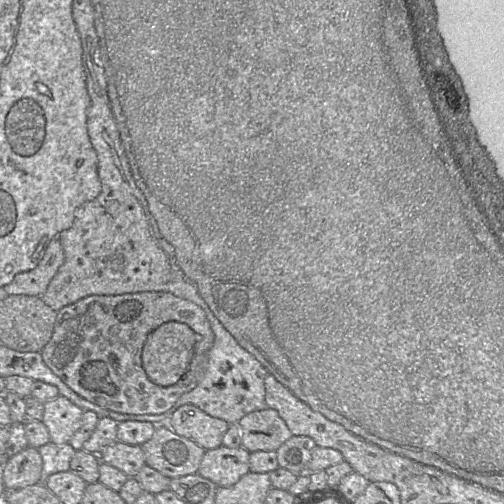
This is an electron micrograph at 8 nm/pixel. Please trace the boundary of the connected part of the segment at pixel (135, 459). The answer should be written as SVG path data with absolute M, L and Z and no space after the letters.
M120 441L103 448L98 454L100 462L109 464L128 477L136 477L145 465L145 456L140 445L129 445Z

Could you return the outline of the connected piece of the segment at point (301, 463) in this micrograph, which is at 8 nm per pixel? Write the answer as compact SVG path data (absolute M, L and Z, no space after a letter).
M293 435L276 450L278 465L296 475L307 474L307 464L316 447L311 437Z

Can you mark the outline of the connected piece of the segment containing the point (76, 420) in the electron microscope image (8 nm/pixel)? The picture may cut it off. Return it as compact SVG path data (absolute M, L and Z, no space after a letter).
M61 395L45 402L43 406L42 423L50 441L55 444L69 443L80 426L84 411Z

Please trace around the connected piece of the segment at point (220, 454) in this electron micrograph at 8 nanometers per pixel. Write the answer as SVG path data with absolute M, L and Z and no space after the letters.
M219 446L205 451L197 474L212 481L217 487L237 483L249 469L250 453L242 446Z

